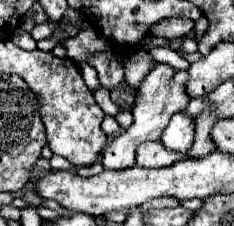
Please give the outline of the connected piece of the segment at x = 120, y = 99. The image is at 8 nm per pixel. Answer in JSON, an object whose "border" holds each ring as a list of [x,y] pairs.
{"border":[[[123,81],[123,87],[115,87],[115,89],[111,89],[111,101],[113,101],[119,109],[129,111],[129,109],[133,107],[135,93],[137,93],[137,89],[131,87],[127,81]]]}

